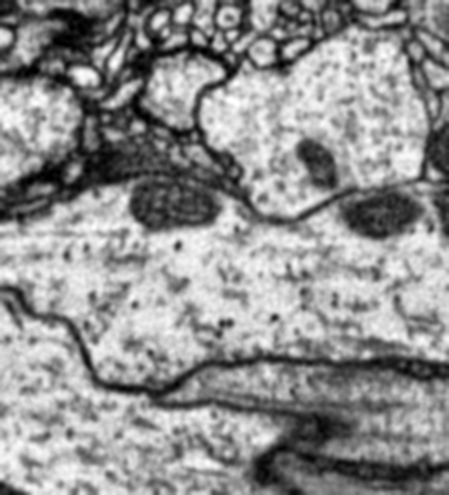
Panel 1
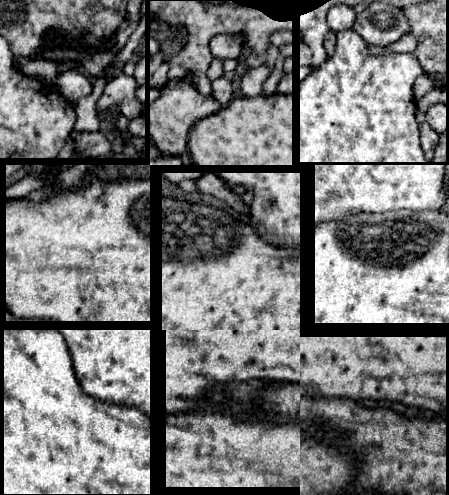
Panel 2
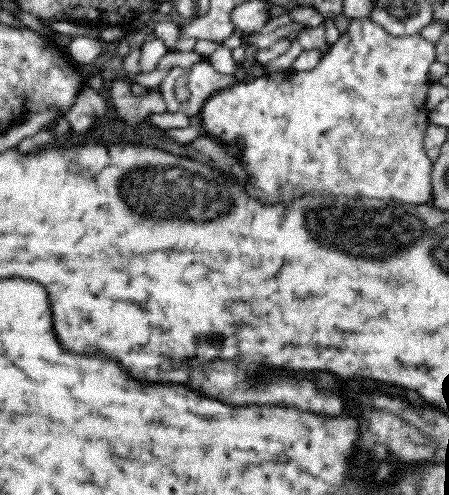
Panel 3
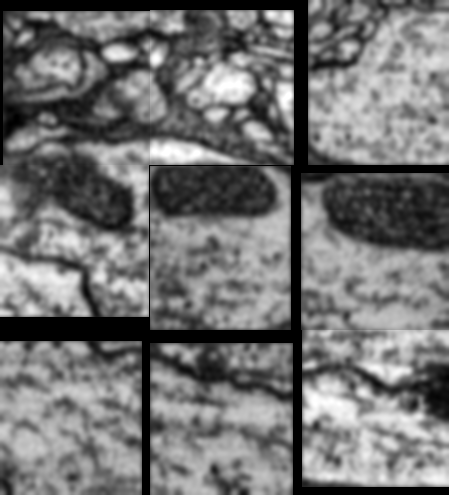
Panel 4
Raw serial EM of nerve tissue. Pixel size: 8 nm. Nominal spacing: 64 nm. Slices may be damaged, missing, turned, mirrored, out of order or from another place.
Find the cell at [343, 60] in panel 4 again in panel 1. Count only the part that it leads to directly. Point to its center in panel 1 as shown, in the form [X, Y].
[289, 51]

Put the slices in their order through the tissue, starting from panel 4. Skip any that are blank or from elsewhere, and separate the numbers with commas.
4, 3, 2, 1

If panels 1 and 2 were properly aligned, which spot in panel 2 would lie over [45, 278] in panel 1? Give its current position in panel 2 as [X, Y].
[42, 285]

